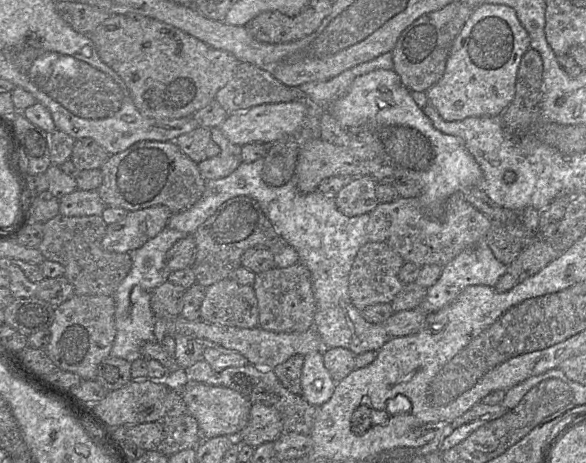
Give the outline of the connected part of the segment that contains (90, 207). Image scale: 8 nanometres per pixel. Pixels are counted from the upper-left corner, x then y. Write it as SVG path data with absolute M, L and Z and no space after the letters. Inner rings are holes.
M81 190L64 195L59 199L60 214L65 216L101 215L106 205L97 190Z

